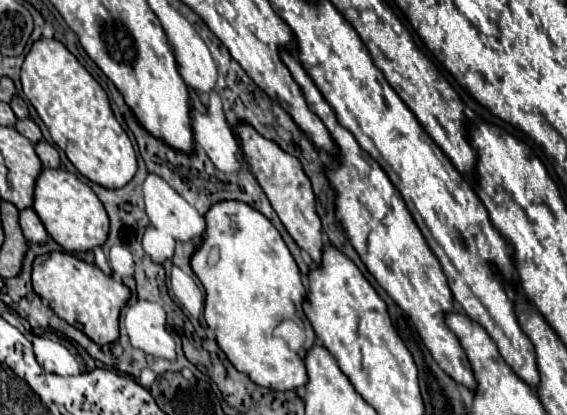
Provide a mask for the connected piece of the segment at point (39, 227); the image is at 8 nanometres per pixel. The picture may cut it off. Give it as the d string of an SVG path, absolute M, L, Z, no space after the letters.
M33 208L21 210L21 216L19 218L21 218L19 220L21 222L21 230L23 230L23 234L25 234L25 238L29 242L33 242L33 244L47 244L49 234L47 234L43 222L39 220L39 216L35 214Z

